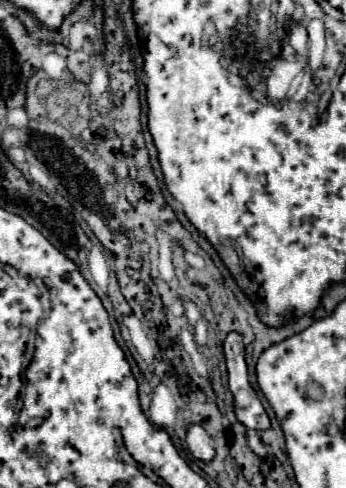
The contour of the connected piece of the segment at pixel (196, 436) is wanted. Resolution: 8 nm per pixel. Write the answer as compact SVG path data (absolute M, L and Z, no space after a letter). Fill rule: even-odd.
M191 425L187 429L187 447L201 461L211 461L215 457L213 441L201 425Z

